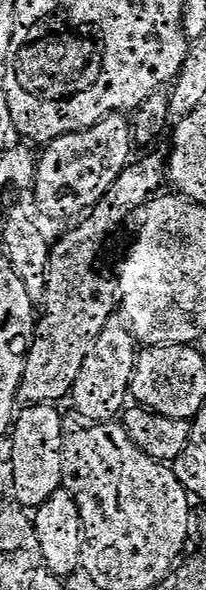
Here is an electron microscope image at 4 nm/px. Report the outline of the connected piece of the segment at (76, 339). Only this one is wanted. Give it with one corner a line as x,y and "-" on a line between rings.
152,153
149,157
144,157
141,161
133,160
125,169
122,171
120,175
118,175
118,179
112,185
112,189
109,190
107,194
103,198
101,198
100,202
96,205
93,205
90,212
81,220
81,225
76,225
72,230
69,231
68,234
65,235
64,238
61,239
60,242
53,244
51,246
50,252
48,254
48,267
46,270
46,280
43,282
42,290
44,289
44,309
42,305
42,312
38,317
38,324
36,326
36,335
32,338
32,346
28,349
28,355
26,357
26,371
24,372
24,378
22,379
22,383
20,384
18,390
18,397
21,402
27,403
28,405
46,405
49,403
60,403
56,401
60,401
69,396
71,394
72,388
74,387
74,383
78,379
78,375
82,371
82,367
86,363
86,359
90,355
90,351
94,347
94,343
98,338
102,335
102,331
104,329
109,328
110,322
108,321
112,317
112,308
115,310
118,305
118,289
114,284
113,278
112,281
108,277
104,277
104,269
100,266
100,256
104,253
104,248
108,245
108,240
111,239
112,236
116,233
116,228
119,227
120,224
127,222
129,218
131,218
133,213
137,213
143,205
147,204
148,201
152,200
161,192
160,184
163,186
166,181
166,161
163,156
159,157
158,154

